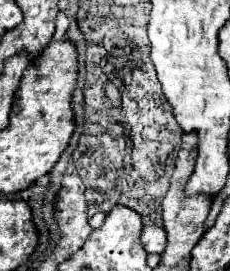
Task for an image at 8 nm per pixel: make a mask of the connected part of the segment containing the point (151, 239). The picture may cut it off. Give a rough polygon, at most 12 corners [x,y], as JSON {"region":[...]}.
{"region":[[158,226],[142,228],[146,252],[160,254],[166,248],[166,232]]}

